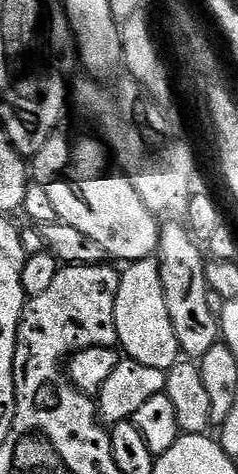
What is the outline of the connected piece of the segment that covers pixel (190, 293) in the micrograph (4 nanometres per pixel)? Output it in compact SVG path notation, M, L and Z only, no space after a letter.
M173 223L167 224L166 227L162 226L155 255L161 265L163 297L167 301L171 329L175 329L175 337L181 346L181 354L190 360L200 361L211 349L211 345L219 341L219 319L212 316L207 309L209 282L205 280L206 260L201 260L196 247L198 244L188 234L186 235Z

